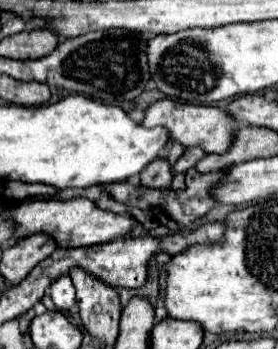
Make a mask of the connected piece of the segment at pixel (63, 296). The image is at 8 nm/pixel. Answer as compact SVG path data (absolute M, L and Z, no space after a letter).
M69 276L57 278L57 282L49 286L49 296L55 302L57 310L61 312L71 310L75 306L75 288L71 284L71 278Z

